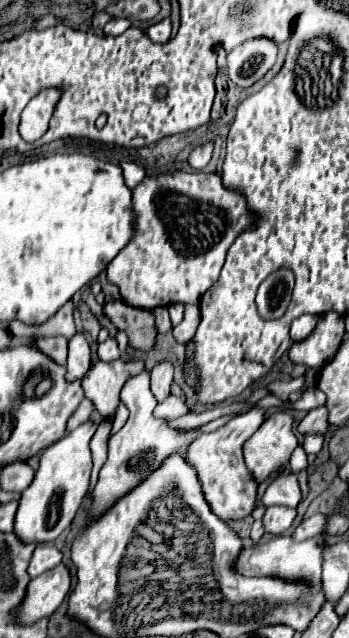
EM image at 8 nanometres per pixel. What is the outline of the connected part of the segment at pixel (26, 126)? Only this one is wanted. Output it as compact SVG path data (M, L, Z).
M55 88L43 89L27 103L19 124L19 133L26 142L35 143L47 131L47 123L61 99L61 94Z

